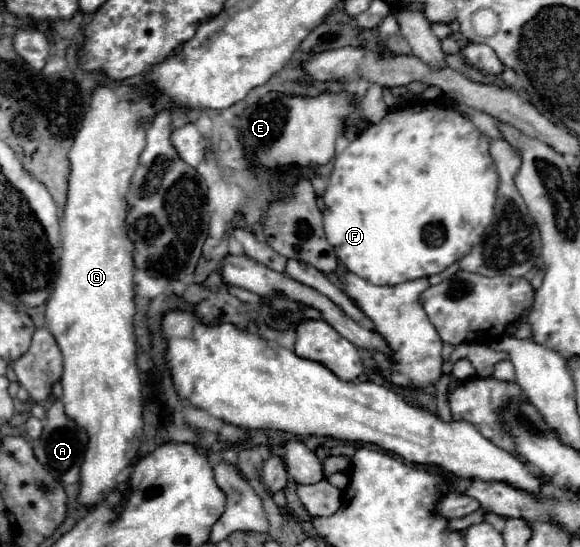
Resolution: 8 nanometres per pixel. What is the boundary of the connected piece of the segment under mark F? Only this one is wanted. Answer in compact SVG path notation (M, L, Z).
M381 86L367 90L361 100L361 112L371 122L371 128L363 130L335 158L323 196L325 236L341 264L371 284L401 284L439 274L465 256L471 246L479 244L483 230L493 222L497 172L487 150L487 138L463 114L435 102L415 102L389 112Z

